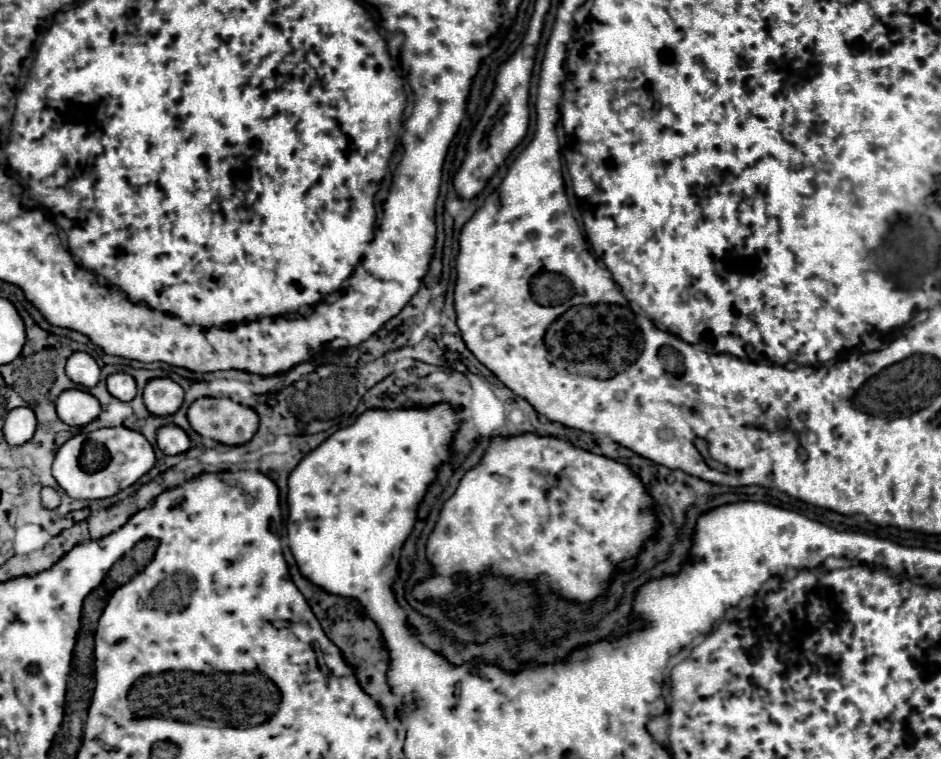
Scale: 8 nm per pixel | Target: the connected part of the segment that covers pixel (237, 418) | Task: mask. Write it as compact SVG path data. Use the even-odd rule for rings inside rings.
M198 398L188 408L190 426L202 436L228 446L248 442L258 430L258 414L230 398Z

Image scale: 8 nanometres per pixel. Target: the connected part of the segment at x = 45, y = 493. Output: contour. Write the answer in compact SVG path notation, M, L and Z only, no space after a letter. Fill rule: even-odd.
M44 486L44 488L42 488L42 504L44 504L46 508L56 508L56 506L60 504L60 494L58 494L54 488Z

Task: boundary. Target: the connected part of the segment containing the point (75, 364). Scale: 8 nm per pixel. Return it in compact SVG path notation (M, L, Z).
M74 352L66 362L66 374L84 388L92 388L100 380L100 368L88 352Z

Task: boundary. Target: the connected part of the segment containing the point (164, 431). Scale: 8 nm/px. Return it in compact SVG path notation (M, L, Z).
M162 426L156 432L158 448L164 454L180 454L190 448L190 440L180 426Z

